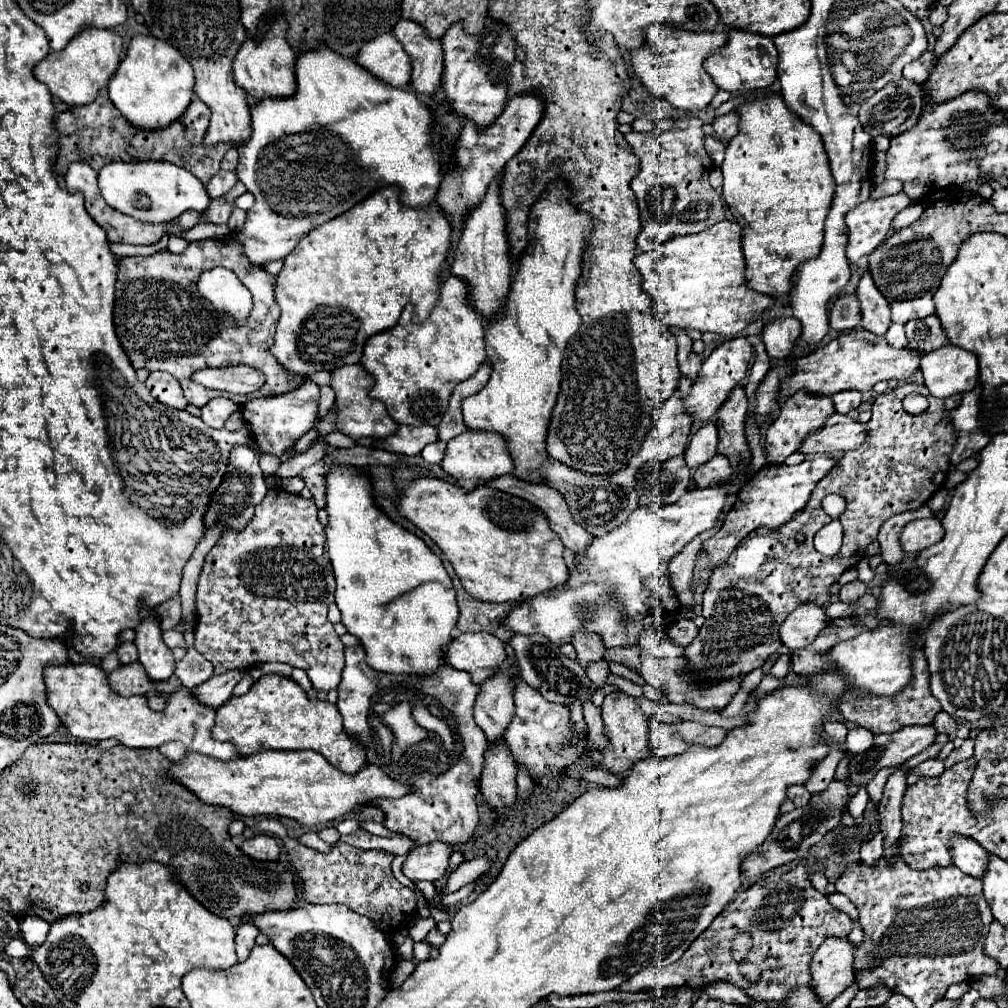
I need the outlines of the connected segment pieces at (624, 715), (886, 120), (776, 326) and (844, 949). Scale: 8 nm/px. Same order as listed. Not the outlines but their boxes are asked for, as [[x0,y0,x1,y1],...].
[[601,691,651,775],[859,79,923,137],[763,317,801,359],[811,937,853,1005]]

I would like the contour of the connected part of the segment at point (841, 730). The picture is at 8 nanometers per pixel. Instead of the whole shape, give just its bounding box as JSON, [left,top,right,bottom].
[823,719,847,743]

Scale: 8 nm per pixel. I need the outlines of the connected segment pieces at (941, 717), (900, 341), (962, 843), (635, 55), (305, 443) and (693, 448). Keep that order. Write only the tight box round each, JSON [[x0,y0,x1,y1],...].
[[933,711,969,739],[885,323,907,349],[953,837,989,879],[631,25,727,111],[294,427,318,455],[685,423,717,469]]

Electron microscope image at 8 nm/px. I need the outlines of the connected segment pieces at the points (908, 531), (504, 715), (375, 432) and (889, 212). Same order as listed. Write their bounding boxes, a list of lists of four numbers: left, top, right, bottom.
[[901,517,945,553],[475,663,515,743],[331,365,397,439],[845,191,911,263]]

